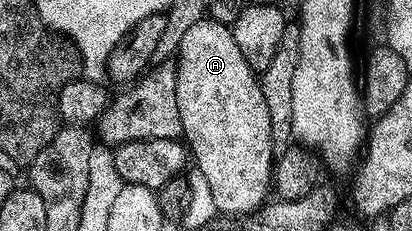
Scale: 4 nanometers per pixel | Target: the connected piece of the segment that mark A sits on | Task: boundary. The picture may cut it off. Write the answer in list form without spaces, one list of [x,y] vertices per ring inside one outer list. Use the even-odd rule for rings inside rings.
[[[211,17],[190,25],[174,56],[174,66],[178,117],[182,117],[182,139],[195,170],[200,171],[210,185],[213,208],[217,212],[226,211],[236,215],[242,211],[255,211],[269,198],[272,187],[274,148],[270,137],[270,115],[266,110],[266,97],[262,97],[257,72],[246,65],[246,57],[242,57],[238,50],[238,41],[234,41],[231,26]]]

